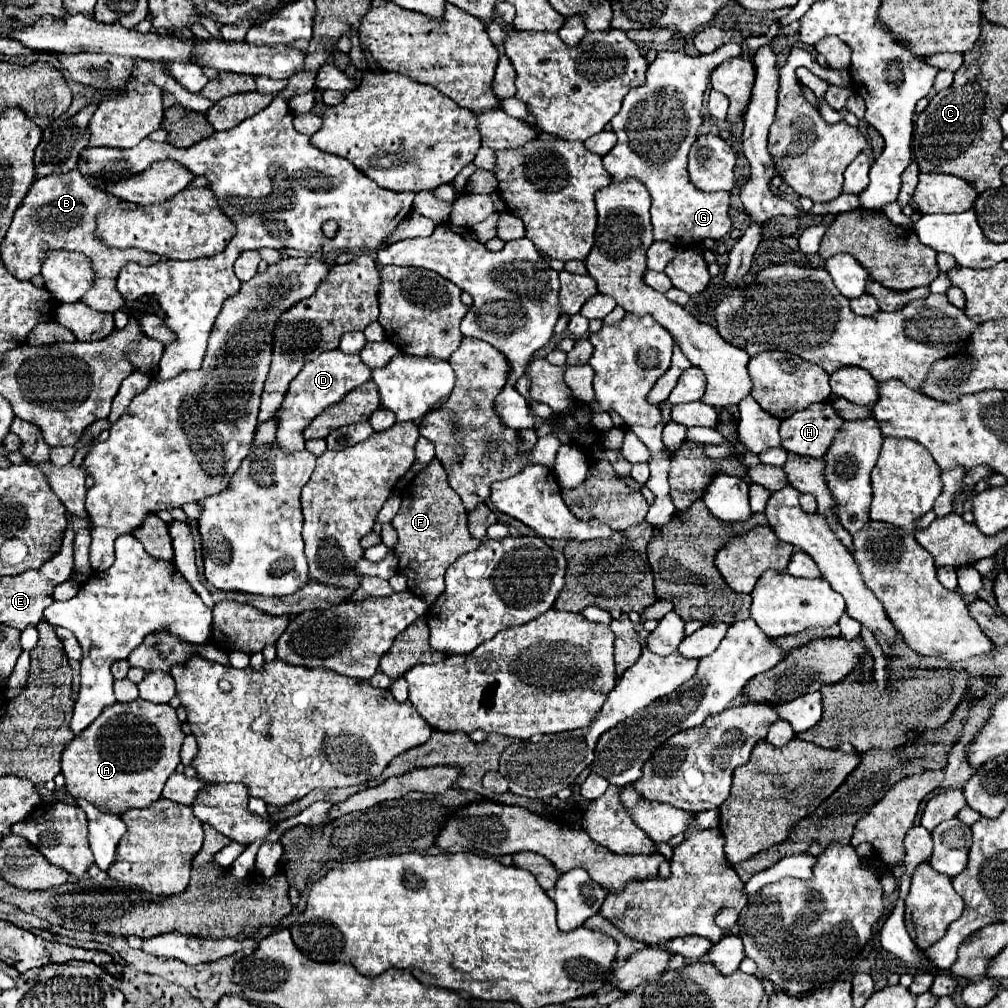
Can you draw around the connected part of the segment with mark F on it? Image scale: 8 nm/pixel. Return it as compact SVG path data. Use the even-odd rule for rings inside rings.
M433 459L431 465L419 471L409 483L403 493L401 509L393 519L393 527L399 535L399 541L393 547L395 555L399 557L399 573L407 575L409 589L417 597L423 597L427 605L431 605L443 593L443 577L447 567L463 553L469 553L481 545L481 541L475 541L467 529L467 509L463 507L459 495L449 487L439 459Z

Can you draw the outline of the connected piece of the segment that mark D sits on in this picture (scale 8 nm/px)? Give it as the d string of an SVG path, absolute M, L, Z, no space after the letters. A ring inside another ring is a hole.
M339 349L321 353L317 359L307 363L299 371L295 381L291 381L289 391L285 395L285 401L283 401L283 405L279 409L279 415L277 415L277 419L279 419L277 421L277 445L279 445L279 449L283 449L285 453L303 451L305 449L305 437L303 437L305 427L317 415L321 415L327 407L335 405L349 391L353 391L355 387L363 385L369 379L371 379L371 369L361 361L361 357L341 353Z

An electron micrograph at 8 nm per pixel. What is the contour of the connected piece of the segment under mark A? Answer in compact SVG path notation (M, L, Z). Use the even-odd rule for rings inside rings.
M145 699L131 703L115 703L103 709L101 717L87 727L79 737L75 737L63 751L61 771L65 775L65 785L73 797L83 797L105 813L125 813L131 807L149 807L161 797L165 781L181 763L179 751L183 745L181 721L171 705L155 705Z

